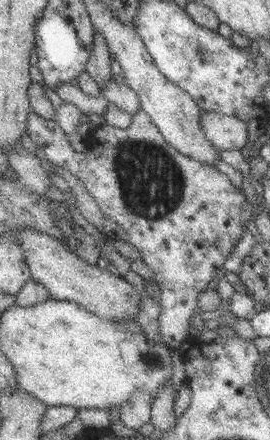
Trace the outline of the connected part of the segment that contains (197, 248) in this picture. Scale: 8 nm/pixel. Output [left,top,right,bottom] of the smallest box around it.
[26,110,251,350]

